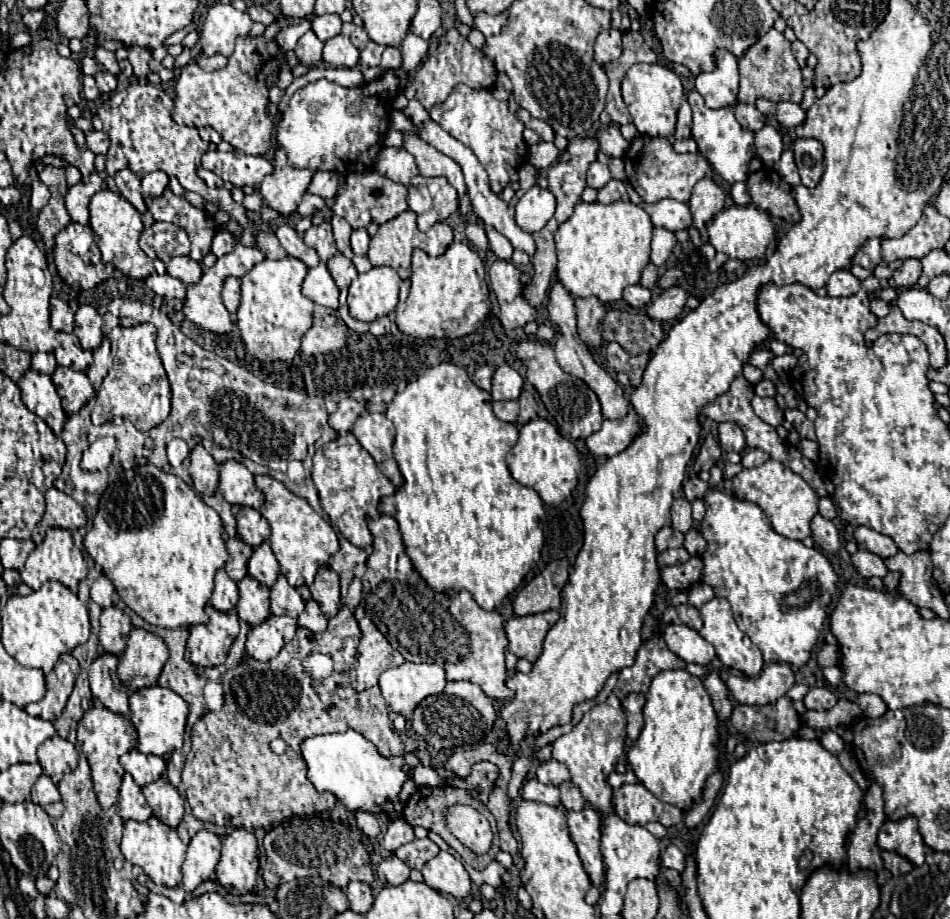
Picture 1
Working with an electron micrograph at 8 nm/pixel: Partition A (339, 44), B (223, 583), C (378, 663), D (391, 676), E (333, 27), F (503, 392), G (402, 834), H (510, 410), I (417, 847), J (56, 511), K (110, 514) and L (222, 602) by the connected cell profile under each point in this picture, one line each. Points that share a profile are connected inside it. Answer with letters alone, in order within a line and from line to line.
A
B L
C
D
E
F
G
H
I
J
K

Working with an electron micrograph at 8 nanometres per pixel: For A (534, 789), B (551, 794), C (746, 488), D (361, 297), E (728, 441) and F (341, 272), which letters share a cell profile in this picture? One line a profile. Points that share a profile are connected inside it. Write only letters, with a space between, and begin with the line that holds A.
A B
C
D
E
F

